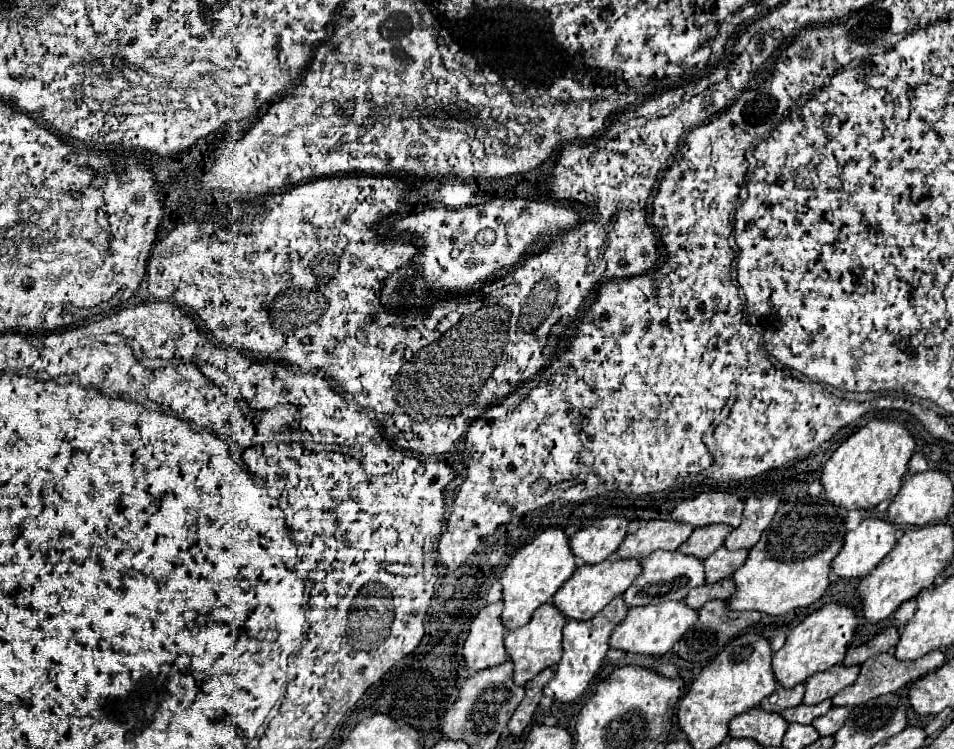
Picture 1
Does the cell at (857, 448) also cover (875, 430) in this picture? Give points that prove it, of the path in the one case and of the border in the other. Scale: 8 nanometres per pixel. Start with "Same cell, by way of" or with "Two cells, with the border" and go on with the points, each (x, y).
Same cell, by way of (875, 449)

